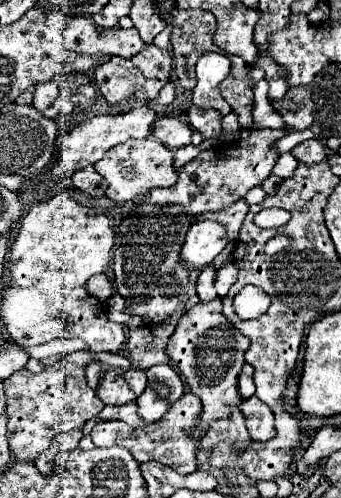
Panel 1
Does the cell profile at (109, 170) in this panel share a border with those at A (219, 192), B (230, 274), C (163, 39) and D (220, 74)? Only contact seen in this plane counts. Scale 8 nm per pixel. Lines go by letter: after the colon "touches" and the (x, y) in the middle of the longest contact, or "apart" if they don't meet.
A: touches (165, 187)
B: apart
C: apart
D: apart

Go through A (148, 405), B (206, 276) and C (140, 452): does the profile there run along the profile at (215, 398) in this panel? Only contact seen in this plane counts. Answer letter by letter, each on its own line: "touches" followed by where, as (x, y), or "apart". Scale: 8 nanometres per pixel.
A: touches (179, 375)
B: touches (209, 301)
C: touches (200, 415)

